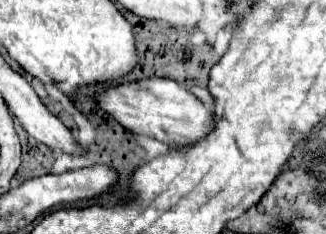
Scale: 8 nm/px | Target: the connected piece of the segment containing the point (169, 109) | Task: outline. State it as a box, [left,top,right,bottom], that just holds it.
[99,78,215,148]

